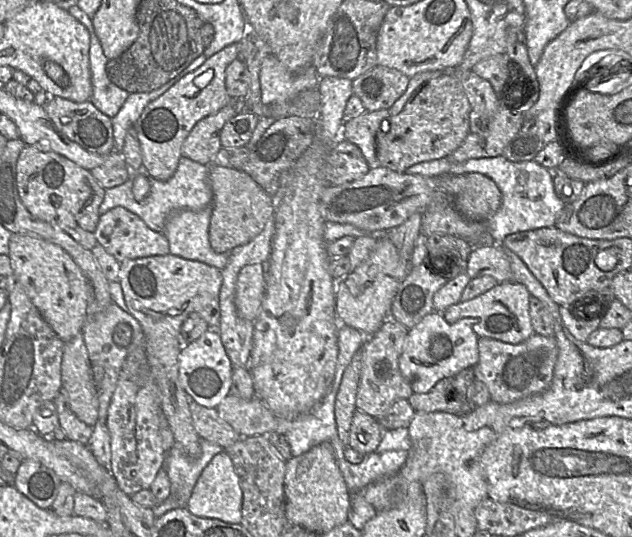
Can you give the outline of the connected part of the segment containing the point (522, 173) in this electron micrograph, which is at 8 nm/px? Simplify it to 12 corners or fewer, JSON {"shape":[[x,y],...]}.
{"shape":[[503,155],[414,164],[405,174],[480,173],[502,193],[487,221],[494,244],[555,226],[566,205],[553,172]]}

